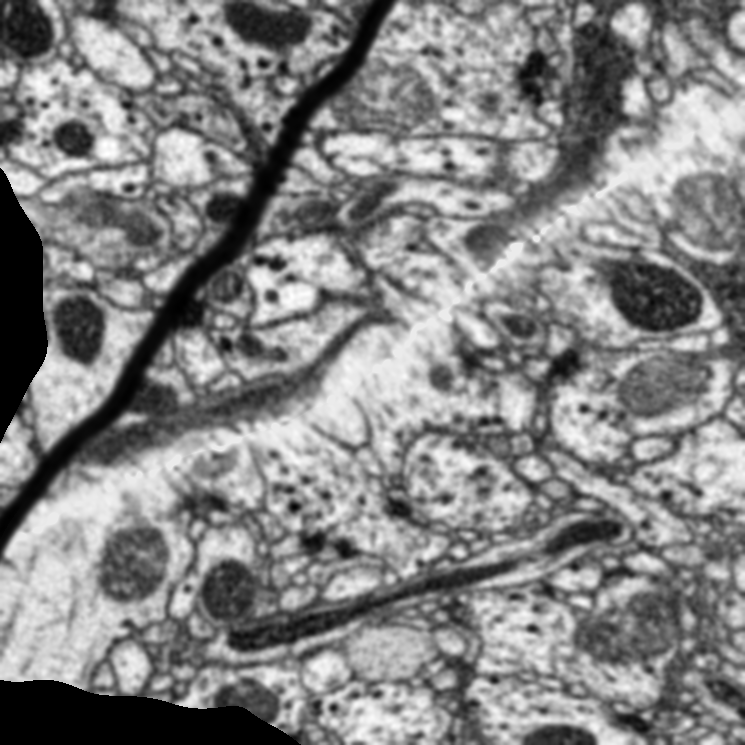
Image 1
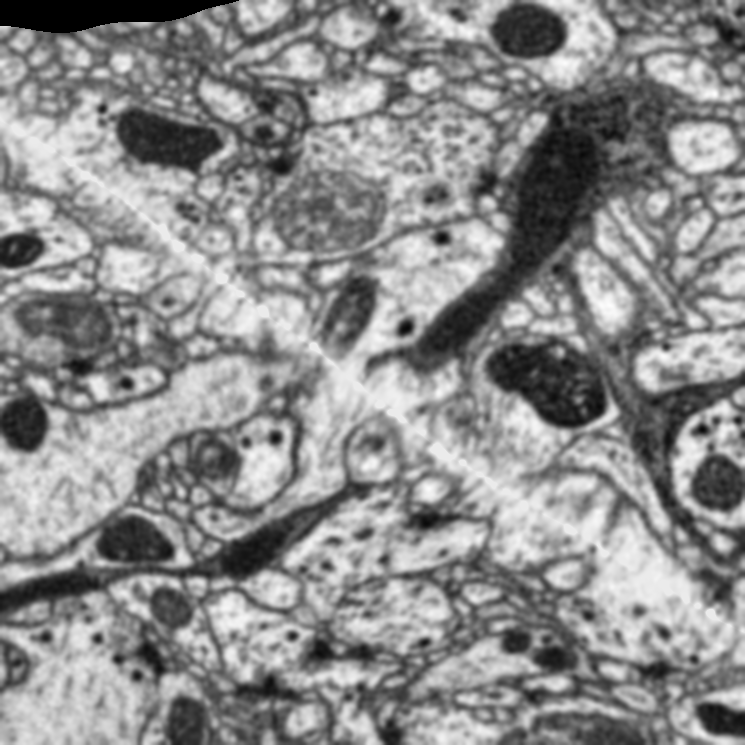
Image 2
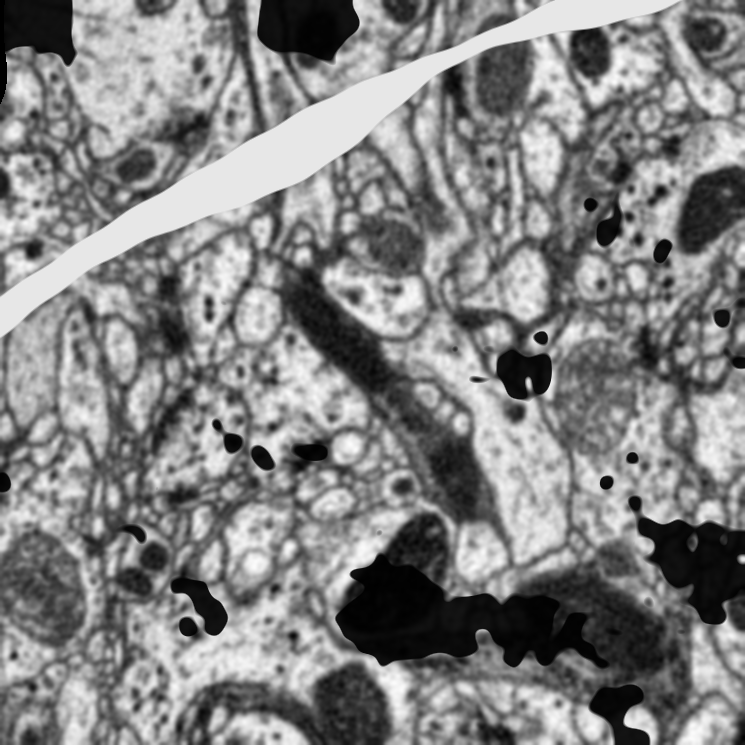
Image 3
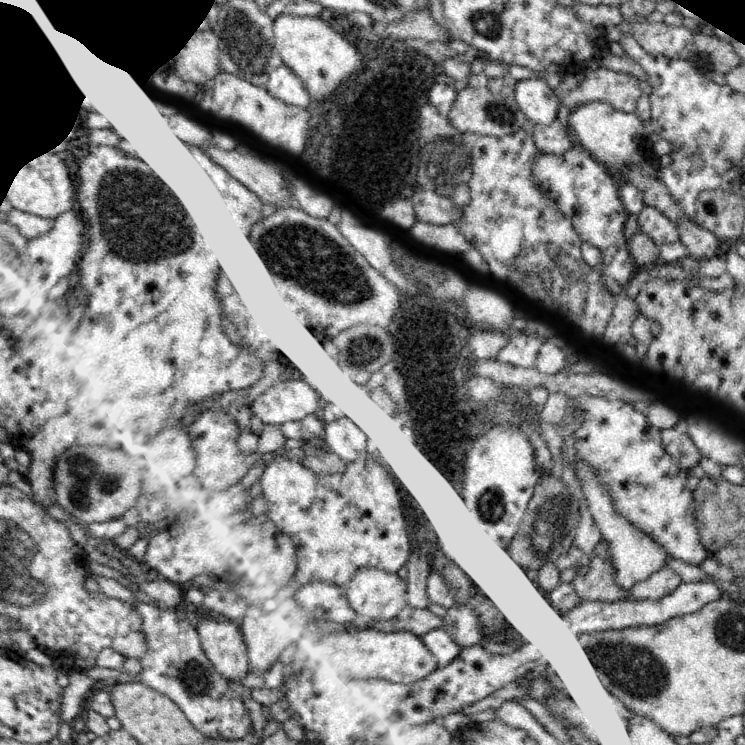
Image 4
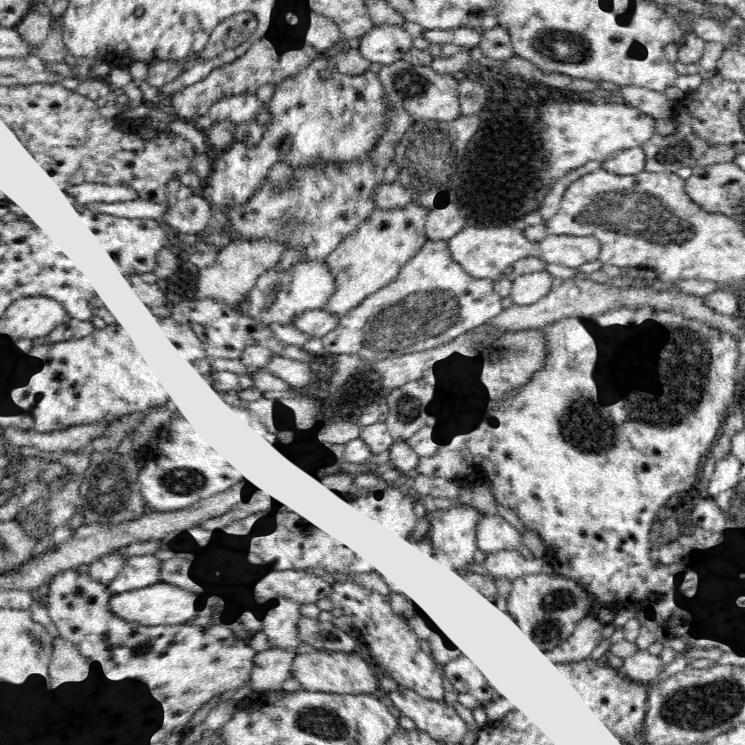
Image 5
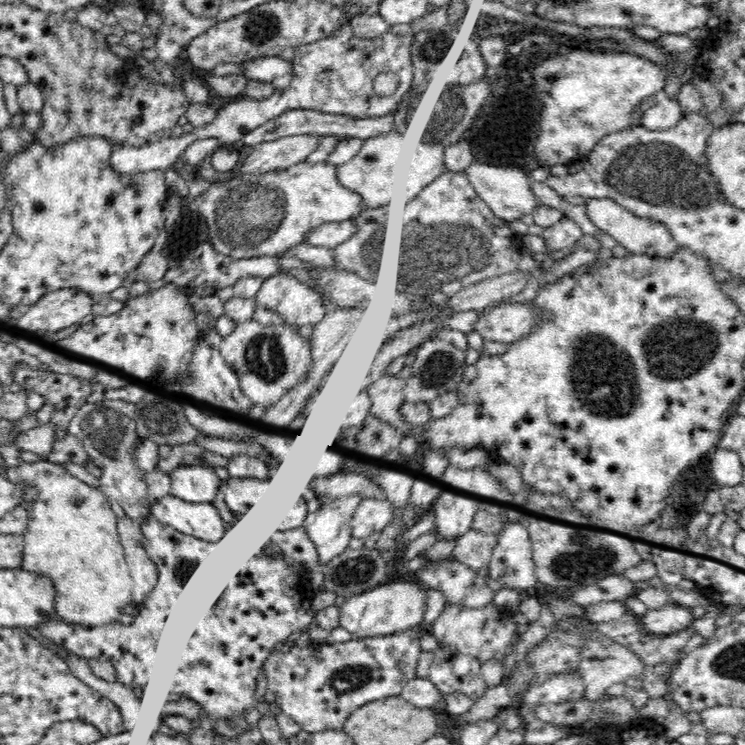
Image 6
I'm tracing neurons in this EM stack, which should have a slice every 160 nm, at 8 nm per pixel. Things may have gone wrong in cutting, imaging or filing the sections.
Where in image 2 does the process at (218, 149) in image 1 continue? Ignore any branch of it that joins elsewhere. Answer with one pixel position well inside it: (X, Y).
(350, 184)

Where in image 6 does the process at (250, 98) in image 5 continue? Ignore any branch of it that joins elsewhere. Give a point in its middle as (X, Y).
(279, 72)

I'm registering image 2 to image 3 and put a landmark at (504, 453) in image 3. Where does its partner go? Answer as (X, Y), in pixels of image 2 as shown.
(393, 297)

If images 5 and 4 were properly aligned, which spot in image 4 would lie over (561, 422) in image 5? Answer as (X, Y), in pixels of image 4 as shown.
(199, 314)

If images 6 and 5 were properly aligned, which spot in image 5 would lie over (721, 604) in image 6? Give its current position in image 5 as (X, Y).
(674, 652)

